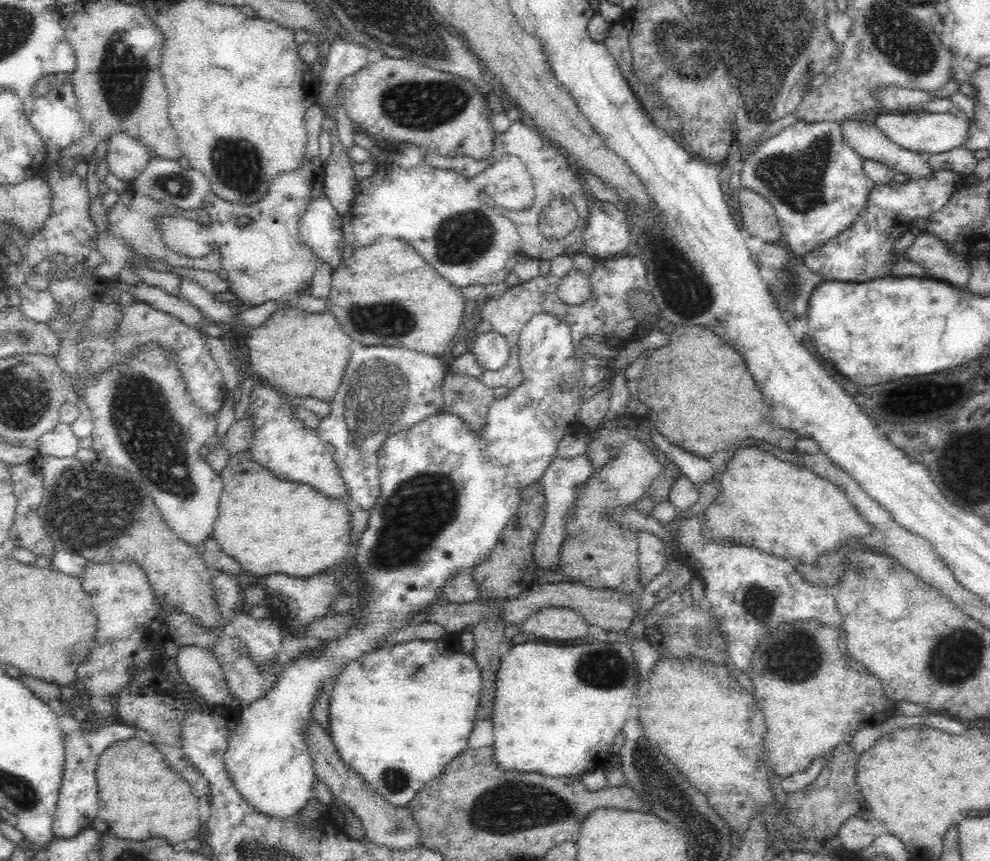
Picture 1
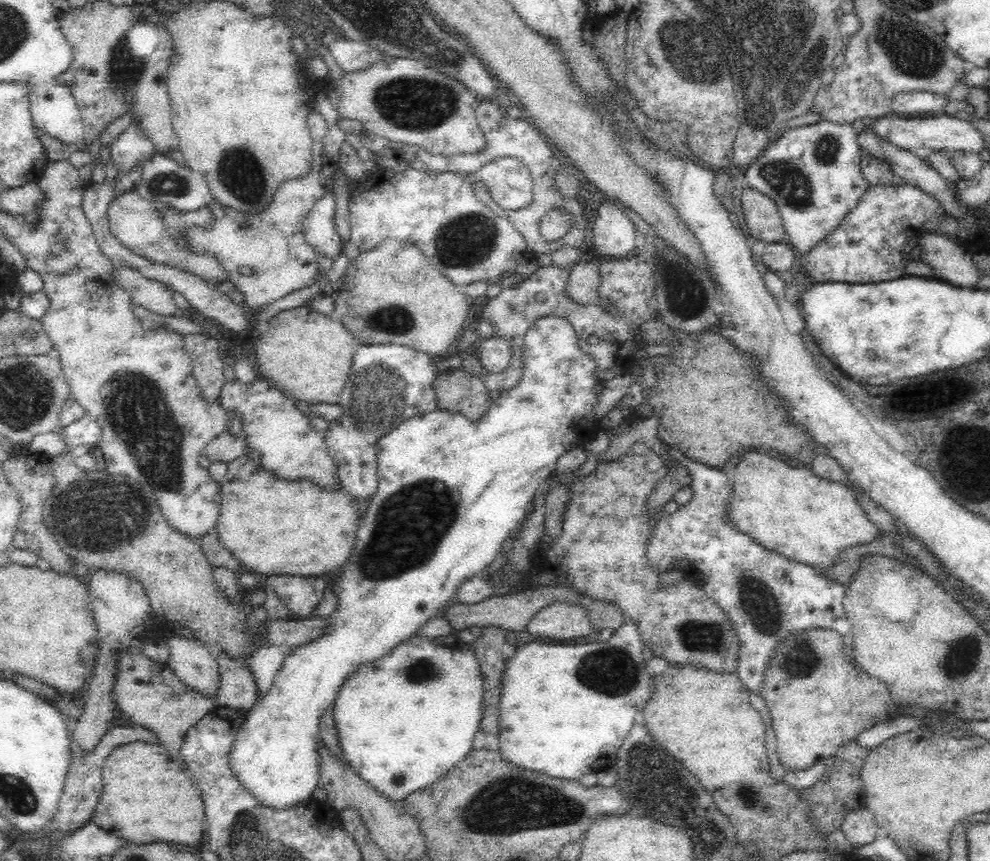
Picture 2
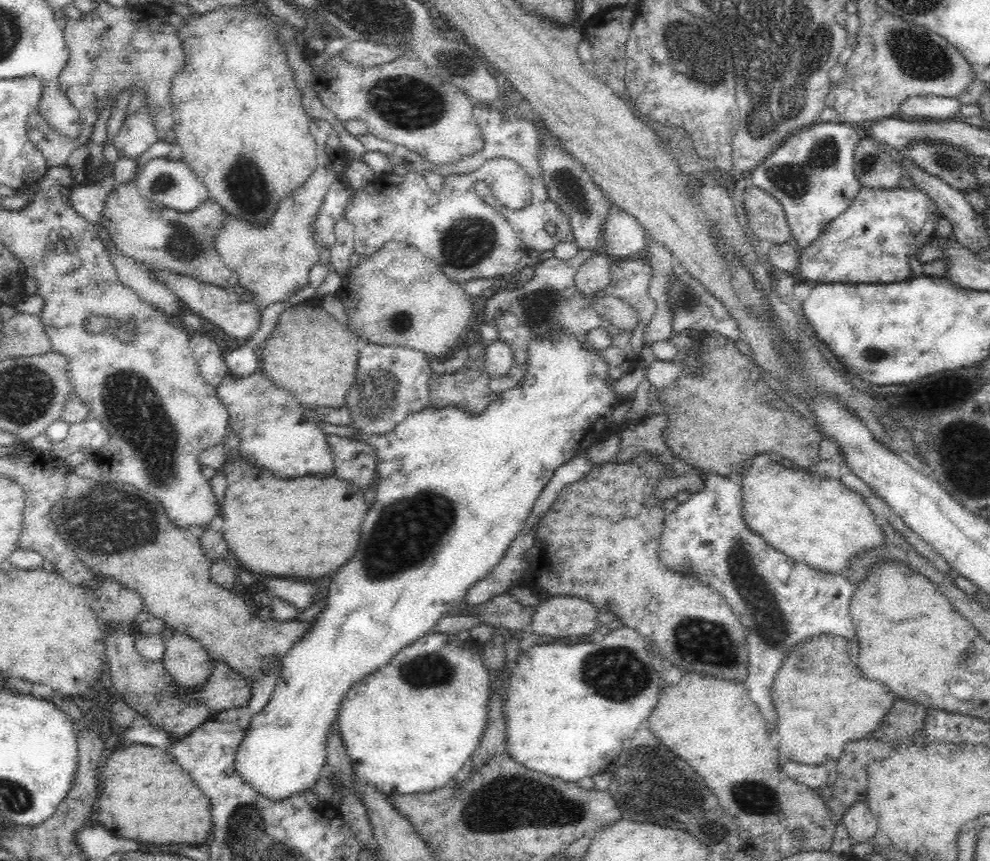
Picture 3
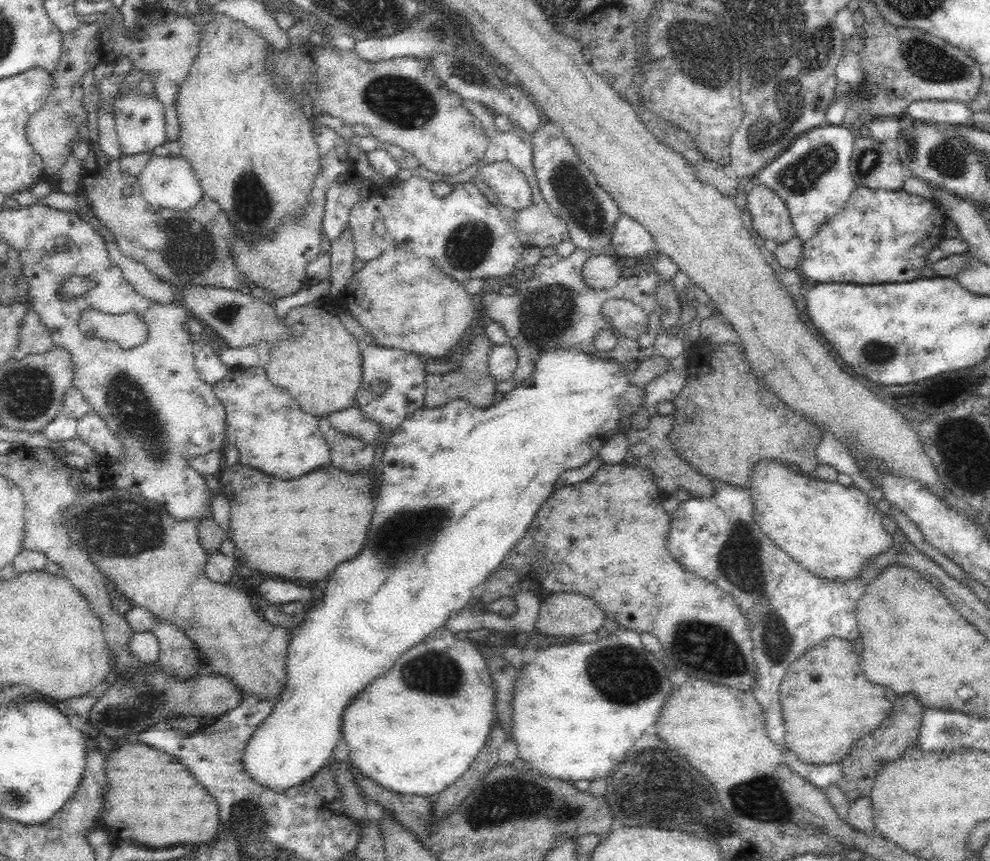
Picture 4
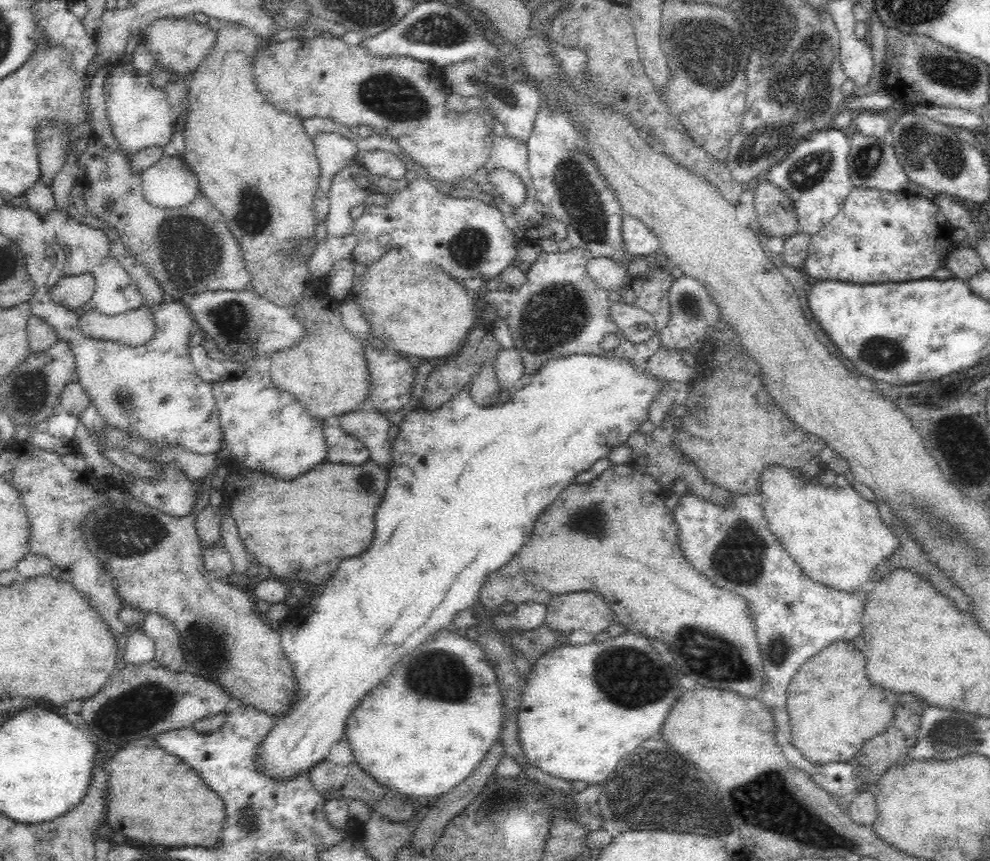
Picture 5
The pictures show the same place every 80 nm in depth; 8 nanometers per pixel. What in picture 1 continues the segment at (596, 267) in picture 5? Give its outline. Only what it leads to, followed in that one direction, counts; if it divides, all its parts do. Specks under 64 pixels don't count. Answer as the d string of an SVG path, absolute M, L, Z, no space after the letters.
M575 267L571 268L569 272L561 278L558 285L557 298L563 300L566 304L581 305L592 296L592 273L585 272Z

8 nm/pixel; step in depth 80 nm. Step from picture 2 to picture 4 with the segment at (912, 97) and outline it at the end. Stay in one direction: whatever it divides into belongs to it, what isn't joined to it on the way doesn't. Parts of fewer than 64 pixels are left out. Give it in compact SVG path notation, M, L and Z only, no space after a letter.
M921 100L908 105L905 112L907 118L931 121L937 125L942 123L974 126L974 111L966 103L956 101L940 102Z

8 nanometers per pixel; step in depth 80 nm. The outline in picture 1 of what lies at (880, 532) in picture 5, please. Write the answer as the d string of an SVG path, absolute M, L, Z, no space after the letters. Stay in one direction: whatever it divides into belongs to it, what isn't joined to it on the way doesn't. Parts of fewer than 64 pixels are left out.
M756 445L738 448L720 478L720 496L707 507L703 516L703 536L707 538L755 546L766 554L809 566L816 565L830 551L842 546L846 539L856 540L871 532L872 526L836 484L802 465L782 461Z

